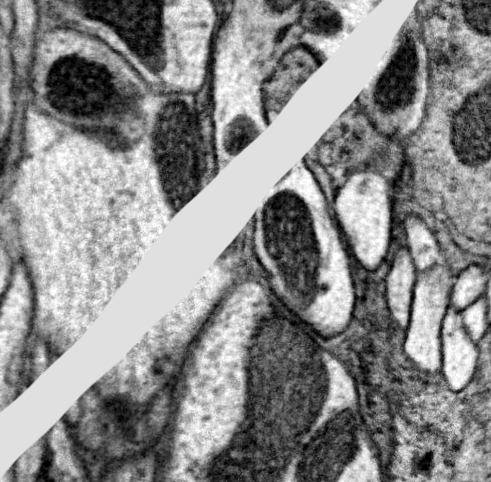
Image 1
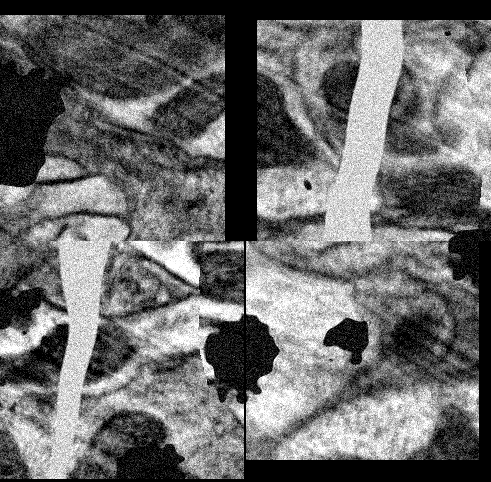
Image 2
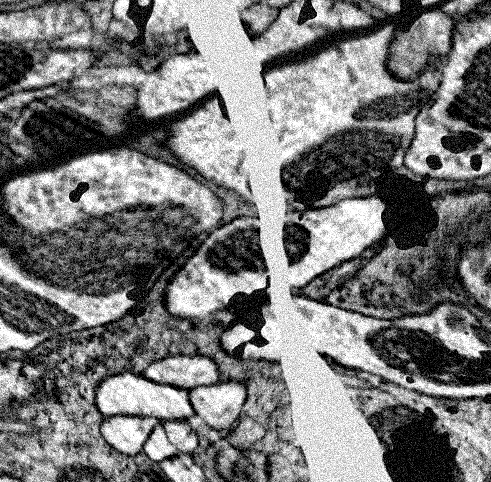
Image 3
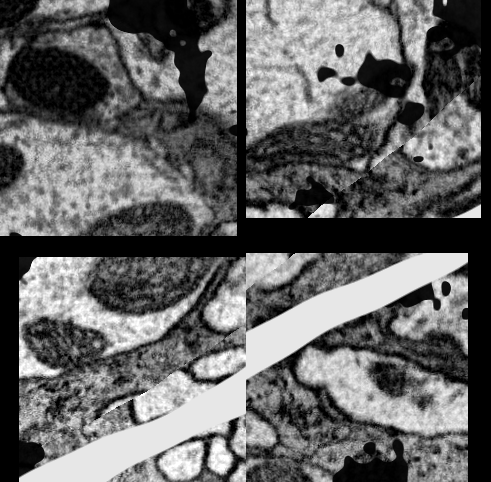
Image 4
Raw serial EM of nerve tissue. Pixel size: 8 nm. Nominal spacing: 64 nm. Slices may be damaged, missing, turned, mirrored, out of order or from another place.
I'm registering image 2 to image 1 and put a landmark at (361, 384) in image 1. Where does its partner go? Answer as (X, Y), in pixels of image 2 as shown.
(131, 134)

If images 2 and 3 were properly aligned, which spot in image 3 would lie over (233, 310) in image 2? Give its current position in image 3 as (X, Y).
(255, 283)

